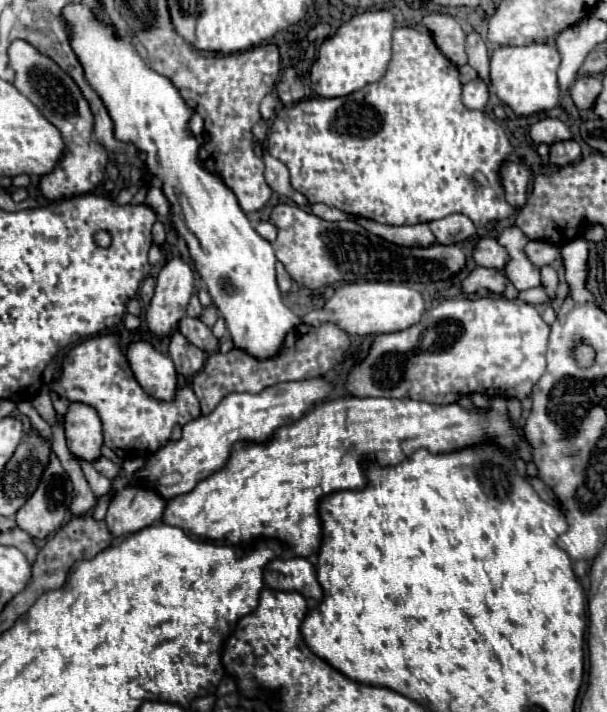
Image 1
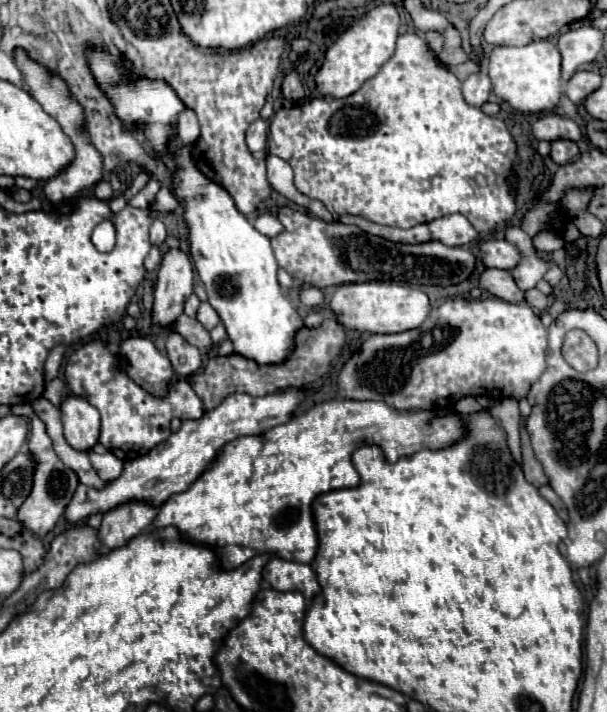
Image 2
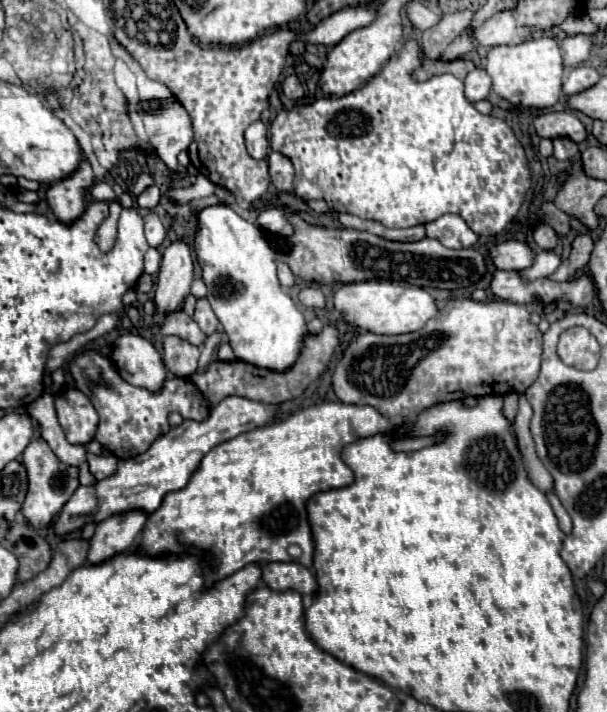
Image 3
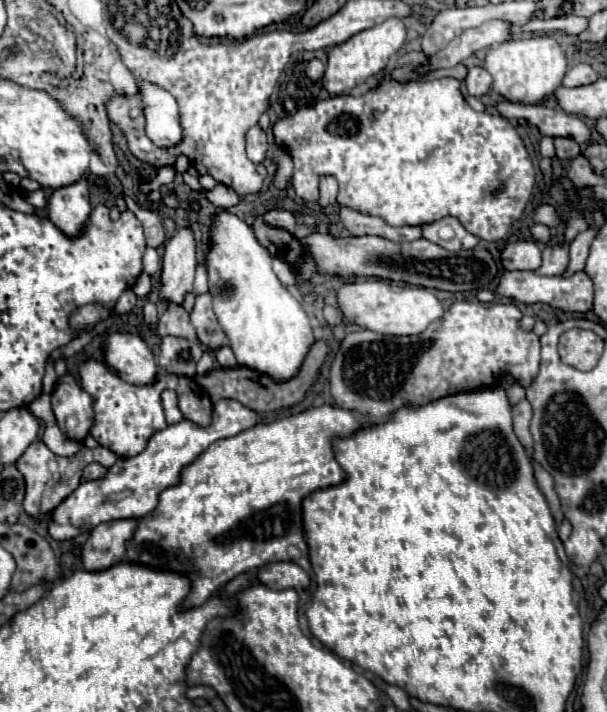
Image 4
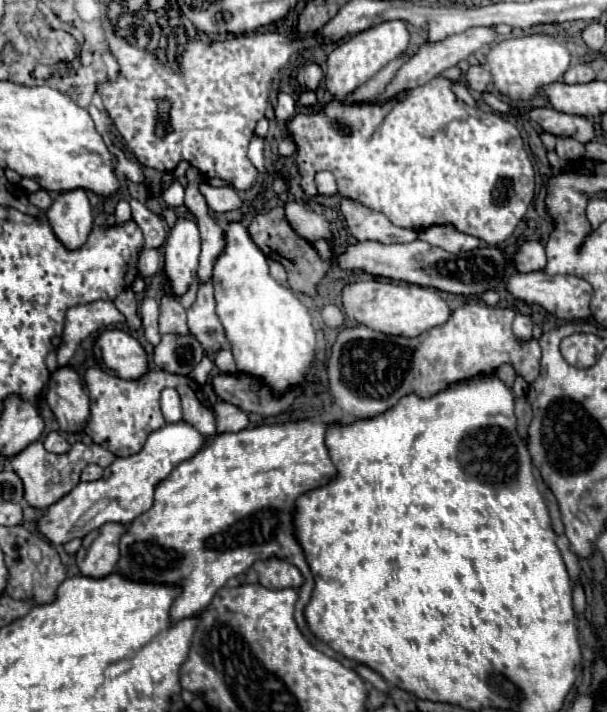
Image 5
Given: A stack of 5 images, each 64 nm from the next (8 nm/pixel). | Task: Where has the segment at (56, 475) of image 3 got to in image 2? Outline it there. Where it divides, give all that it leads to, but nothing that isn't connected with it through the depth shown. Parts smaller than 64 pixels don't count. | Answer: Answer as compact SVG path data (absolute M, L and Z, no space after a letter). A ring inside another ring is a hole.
M32 404L12 406L12 412L30 418L30 428L32 430L30 430L30 446L28 446L28 450L32 452L34 462L36 462L34 486L32 486L30 496L26 498L26 502L18 510L18 520L28 530L32 530L36 536L46 536L50 530L54 530L54 526L62 518L62 514L64 514L64 510L66 510L66 506L68 506L68 502L70 502L76 486L78 486L78 476L76 476L74 470L70 470L68 466L64 466L62 460L58 458L58 454L54 452L52 438L46 432L46 424L36 416Z

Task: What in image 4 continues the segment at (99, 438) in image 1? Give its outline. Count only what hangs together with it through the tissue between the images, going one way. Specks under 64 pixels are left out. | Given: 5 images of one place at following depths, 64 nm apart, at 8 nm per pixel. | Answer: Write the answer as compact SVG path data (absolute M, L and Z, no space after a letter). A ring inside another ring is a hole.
M66 374L56 382L52 392L52 408L60 430L70 438L82 442L94 424L92 398L80 388L80 384Z

